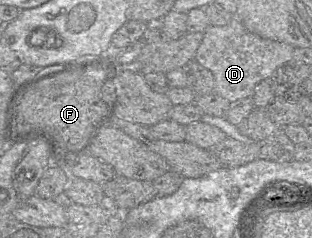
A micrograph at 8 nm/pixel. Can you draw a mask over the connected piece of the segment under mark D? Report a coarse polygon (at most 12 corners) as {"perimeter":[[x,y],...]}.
{"perimeter":[[234,16],[205,30],[194,60],[235,102],[292,62],[294,47]]}

